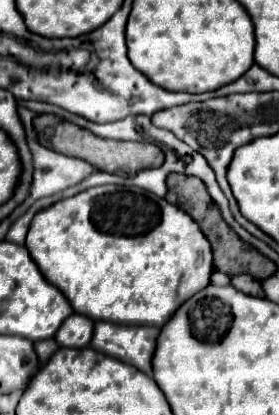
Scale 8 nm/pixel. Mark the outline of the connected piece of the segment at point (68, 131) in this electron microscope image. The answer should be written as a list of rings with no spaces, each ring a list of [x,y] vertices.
[[[37,115],[33,119],[33,129],[37,131],[37,139],[41,145],[55,149],[63,155],[69,157],[77,157],[83,159],[87,163],[91,163],[95,169],[105,171],[105,173],[115,173],[121,177],[129,177],[135,175],[139,169],[147,169],[147,167],[159,167],[163,163],[163,153],[159,151],[157,145],[151,143],[133,143],[133,141],[113,141],[113,139],[101,139],[97,135],[93,135],[87,129],[75,127],[73,123],[67,123],[55,115]]]

